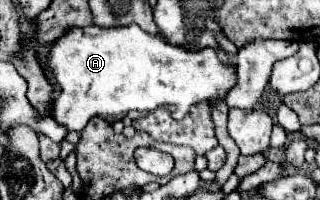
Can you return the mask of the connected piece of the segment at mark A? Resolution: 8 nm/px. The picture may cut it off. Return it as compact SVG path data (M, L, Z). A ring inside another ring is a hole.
M136 24L124 28L86 26L66 30L66 34L52 44L46 66L62 90L54 102L52 118L68 132L82 132L94 116L118 118L130 110L152 112L161 106L176 106L174 116L182 120L192 104L202 100L214 102L218 96L224 98L236 84L234 66L218 62L212 48L188 52L168 44L160 34L146 34ZM76 94L86 94L88 98Z

